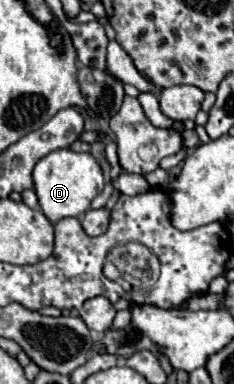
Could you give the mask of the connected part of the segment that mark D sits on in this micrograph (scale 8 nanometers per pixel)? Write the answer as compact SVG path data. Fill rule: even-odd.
M70 148L54 150L34 166L34 190L42 212L56 224L62 218L80 216L90 208L90 202L104 190L102 168L92 154L80 154Z

